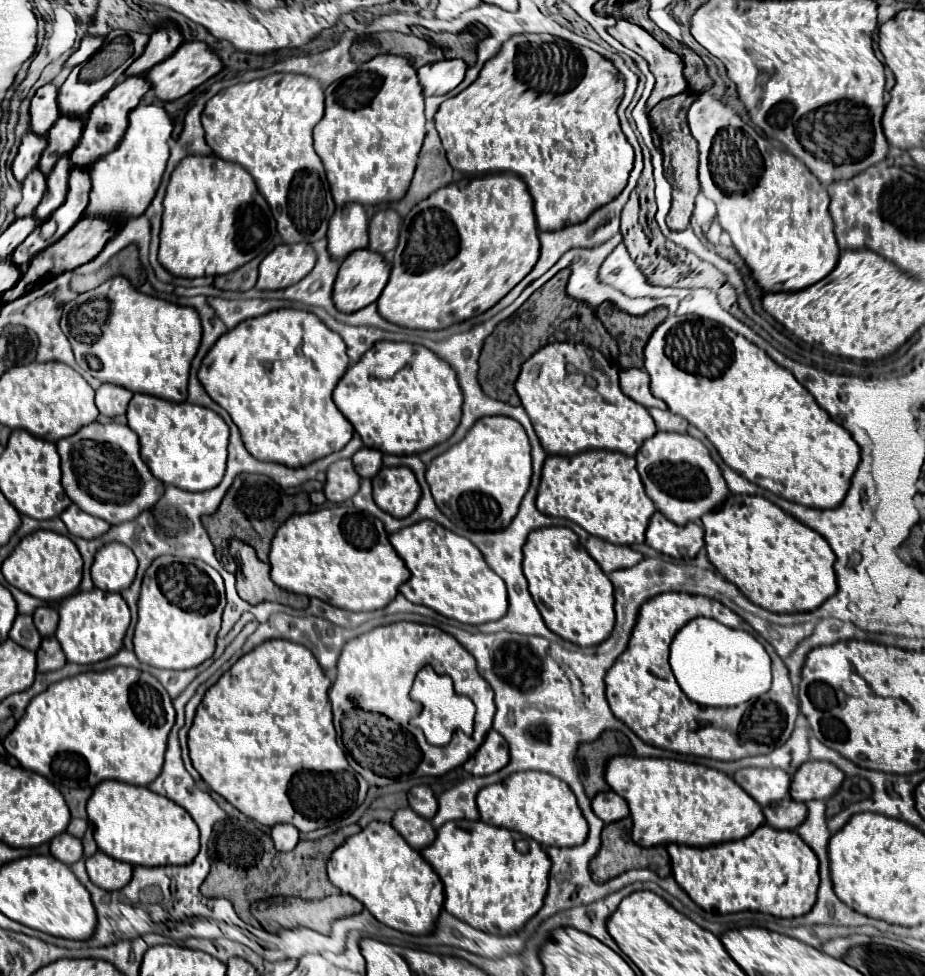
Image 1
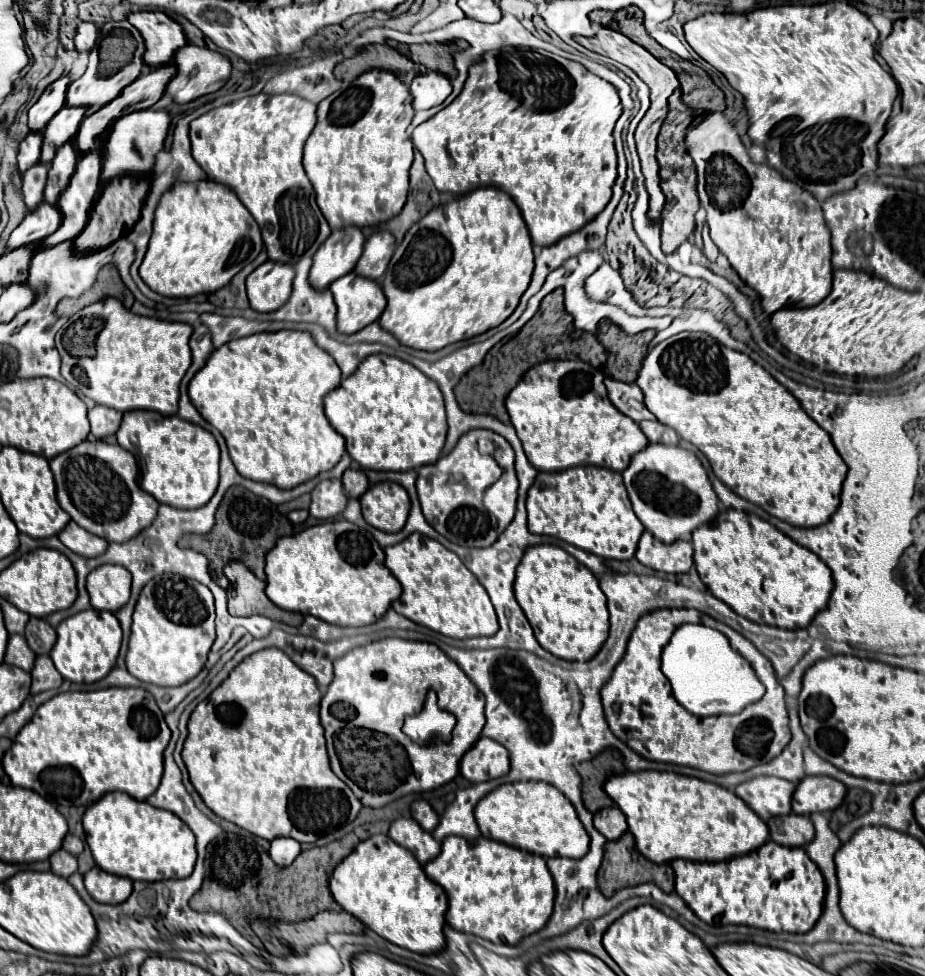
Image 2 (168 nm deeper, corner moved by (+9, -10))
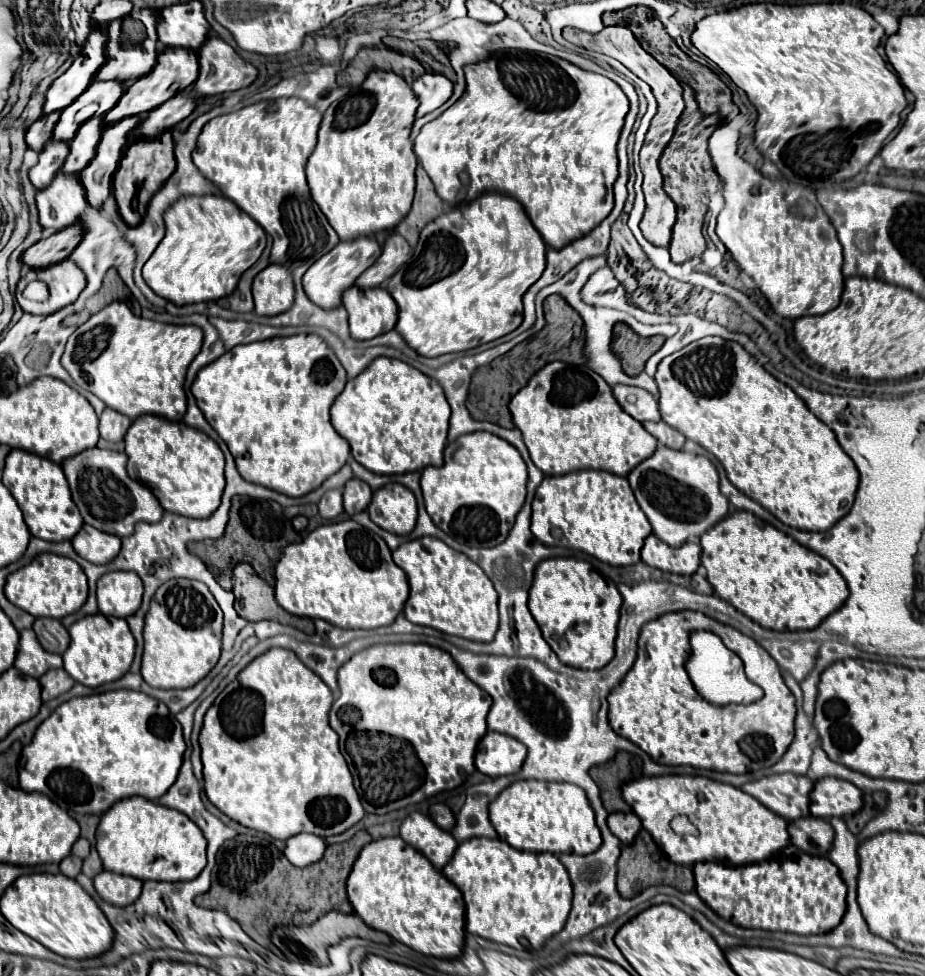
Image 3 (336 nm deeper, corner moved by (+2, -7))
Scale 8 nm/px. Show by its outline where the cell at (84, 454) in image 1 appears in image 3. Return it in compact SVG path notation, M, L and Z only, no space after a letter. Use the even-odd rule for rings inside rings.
M87 449L61 463L61 469L69 481L69 489L75 505L81 511L85 523L99 531L107 531L117 537L127 537L133 533L137 521L157 523L163 517L163 509L151 491L127 475L127 455L107 449Z

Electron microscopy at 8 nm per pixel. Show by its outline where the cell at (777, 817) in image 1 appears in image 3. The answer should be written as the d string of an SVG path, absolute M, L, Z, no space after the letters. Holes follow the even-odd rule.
M803 817L789 823L791 843L815 857L827 857L833 845L835 831L827 819Z

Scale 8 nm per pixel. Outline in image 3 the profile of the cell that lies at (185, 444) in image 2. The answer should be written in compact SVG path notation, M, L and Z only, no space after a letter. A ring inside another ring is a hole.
M155 415L135 419L125 435L127 473L145 485L169 513L193 519L207 519L221 503L225 487L225 459L219 445L203 431L183 421L167 421Z

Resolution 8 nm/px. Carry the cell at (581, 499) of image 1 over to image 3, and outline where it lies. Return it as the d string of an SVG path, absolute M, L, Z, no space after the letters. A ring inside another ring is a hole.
M575 471L559 477L545 477L539 485L535 499L533 499L533 515L531 515L531 533L543 543L555 547L557 543L569 545L571 549L583 551L603 563L623 567L639 561L639 551L645 539L651 535L651 525L645 513L639 509L633 491L625 477L615 477L607 471ZM557 527L563 531L563 539L555 539L551 529Z

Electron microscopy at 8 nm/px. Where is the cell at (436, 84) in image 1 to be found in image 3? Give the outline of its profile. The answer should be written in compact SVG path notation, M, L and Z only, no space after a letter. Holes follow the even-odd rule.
M425 73L425 75L415 79L413 91L415 91L417 99L419 99L417 117L423 117L423 115L435 111L437 107L441 107L451 97L453 83L443 75Z

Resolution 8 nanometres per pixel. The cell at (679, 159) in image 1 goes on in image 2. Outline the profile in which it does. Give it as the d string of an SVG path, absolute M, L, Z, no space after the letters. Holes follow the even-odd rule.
M680 88L674 90L668 102L670 102L668 116L658 134L658 154L656 154L660 164L660 188L666 196L666 204L662 212L662 250L666 254L674 252L680 246L680 242L684 242L692 234L694 212L700 208L698 194L696 194L696 166L692 164L692 158L688 156L688 150L684 146L684 136L694 118L694 110L682 102Z

